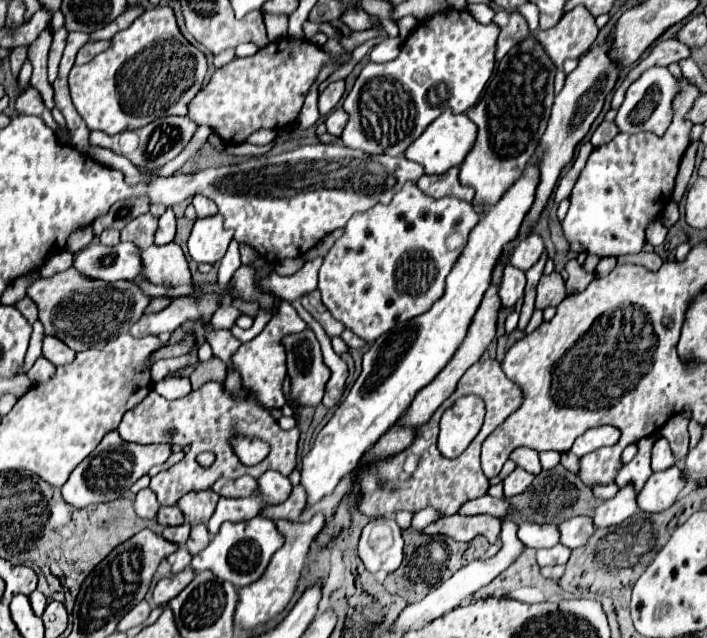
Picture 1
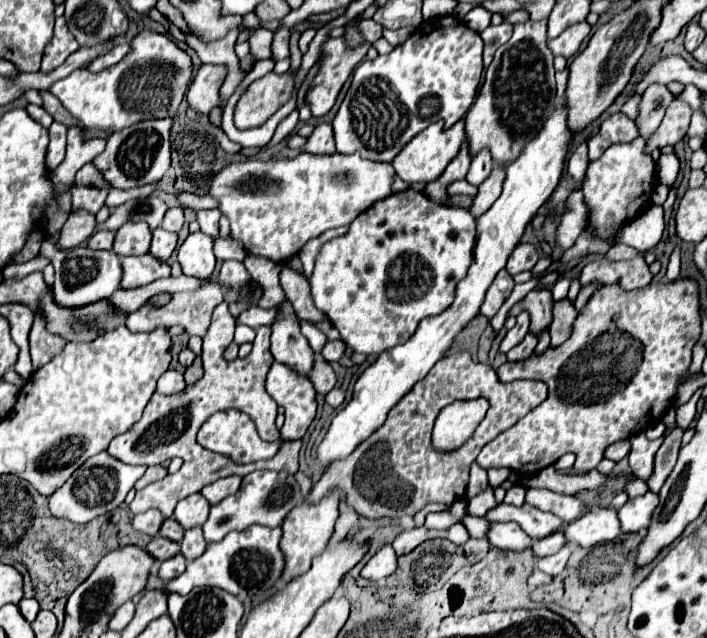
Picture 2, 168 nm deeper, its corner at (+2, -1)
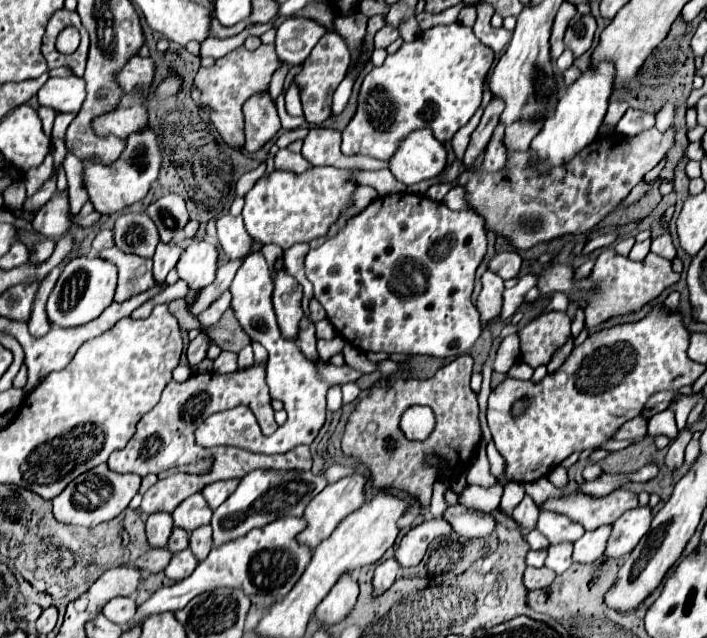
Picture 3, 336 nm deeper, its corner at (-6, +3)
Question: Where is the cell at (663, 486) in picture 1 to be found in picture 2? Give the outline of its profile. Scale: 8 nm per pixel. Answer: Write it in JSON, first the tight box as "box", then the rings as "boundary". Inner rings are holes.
{"box":[618,491,660,533],"boundary":[[[648,491],[646,495],[636,497],[636,499],[628,499],[626,505],[618,509],[622,531],[632,533],[632,531],[638,531],[642,527],[648,527],[658,503],[660,503],[660,497],[654,491]]]}

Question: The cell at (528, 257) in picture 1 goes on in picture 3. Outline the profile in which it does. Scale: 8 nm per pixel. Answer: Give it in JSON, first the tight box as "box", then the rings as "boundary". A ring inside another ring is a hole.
{"box":[488,251,522,281],"boundary":[[[504,251],[504,253],[496,253],[490,261],[488,261],[488,271],[500,275],[504,281],[512,279],[520,273],[522,267],[522,257],[516,251]]]}

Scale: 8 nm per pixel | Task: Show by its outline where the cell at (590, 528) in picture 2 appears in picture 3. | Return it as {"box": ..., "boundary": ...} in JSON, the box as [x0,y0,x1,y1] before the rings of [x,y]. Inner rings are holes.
{"box":[572,525,612,565],"boundary":[[[602,525],[600,529],[596,529],[592,533],[584,533],[584,537],[580,537],[580,541],[574,543],[572,561],[574,563],[584,563],[584,565],[590,565],[590,563],[598,561],[604,553],[604,545],[610,537],[610,531],[612,531],[610,525]]]}

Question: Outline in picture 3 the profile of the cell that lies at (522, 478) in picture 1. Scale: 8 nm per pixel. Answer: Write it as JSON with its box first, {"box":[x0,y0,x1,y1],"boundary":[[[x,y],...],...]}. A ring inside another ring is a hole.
{"box":[512,495,540,537],"boundary":[[[526,495],[526,497],[522,499],[522,503],[514,509],[512,519],[520,525],[520,531],[522,531],[524,537],[526,537],[530,531],[536,529],[538,513],[540,513],[540,511],[536,511],[536,505],[532,505],[532,499],[530,499],[528,495]]]}

